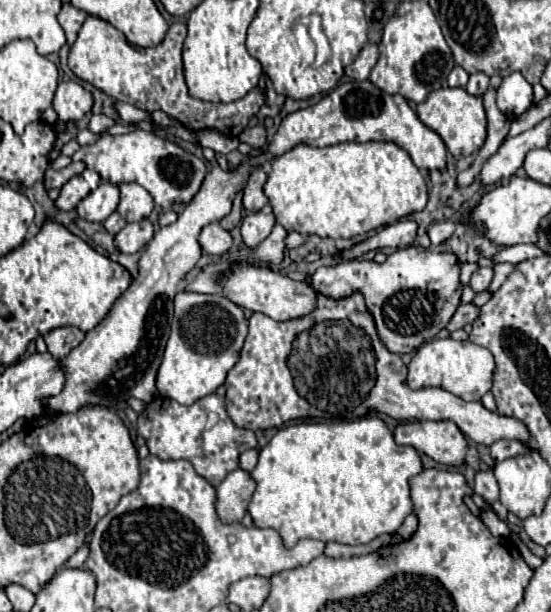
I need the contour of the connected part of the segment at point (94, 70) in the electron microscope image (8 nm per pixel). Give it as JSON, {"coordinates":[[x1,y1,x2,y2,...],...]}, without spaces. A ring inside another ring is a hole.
{"coordinates":[[88,16,84,26,78,32,78,40,70,48,68,66,70,70,96,86,98,90,106,92,108,96,130,102,142,110,154,112,162,110,172,120,178,120,192,132,200,130,216,130,228,138,236,138,250,122,252,116,258,114,260,106,266,102,266,96,260,88,250,90,244,98,224,104,224,102,202,102,188,94,188,86,184,80,184,66,182,66,182,42,186,38,186,24,176,22,170,26,166,38,154,48,138,48,126,42,124,34,116,30,112,24]]}

